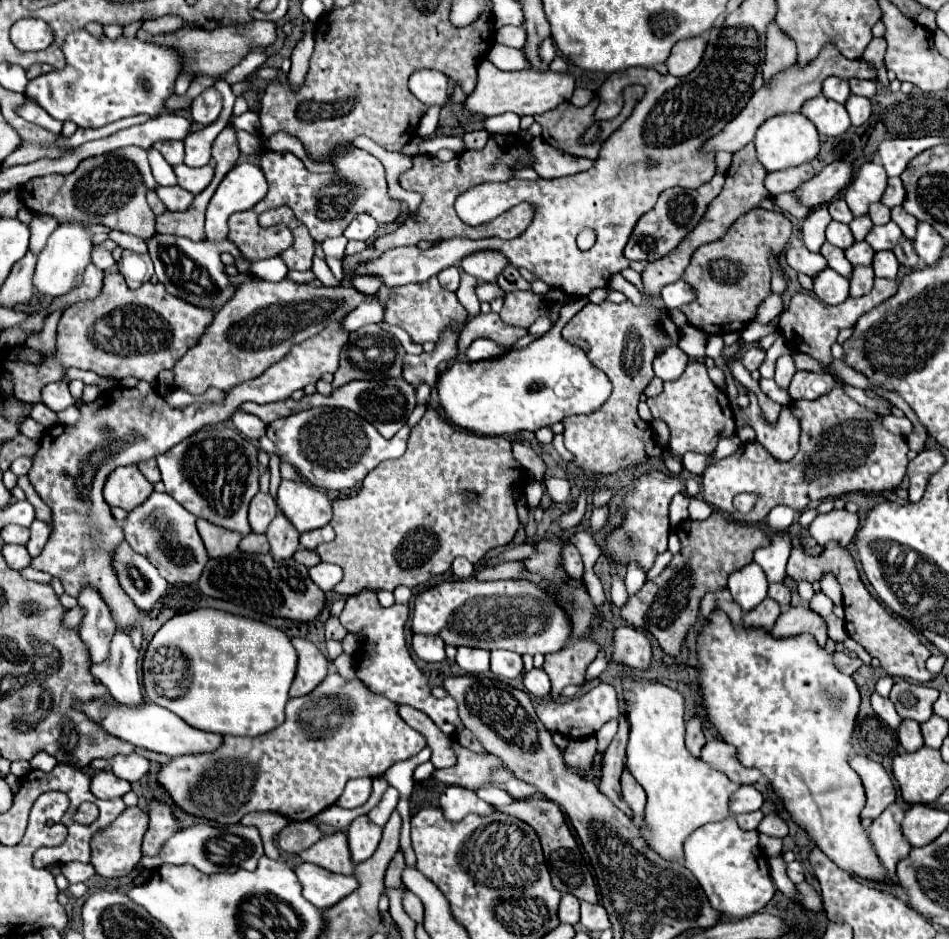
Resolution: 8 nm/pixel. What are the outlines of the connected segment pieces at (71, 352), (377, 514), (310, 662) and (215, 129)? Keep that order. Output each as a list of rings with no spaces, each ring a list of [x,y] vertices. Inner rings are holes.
[[[109,273],[103,281],[99,299],[69,307],[57,327],[57,355],[45,357],[43,365],[5,363],[5,371],[13,375],[15,397],[25,403],[41,401],[41,387],[59,381],[65,367],[93,371],[101,377],[137,377],[155,381],[163,369],[171,369],[211,325],[215,311],[195,307],[165,291],[161,283],[143,283],[139,289],[129,289],[121,273]]]
[[[429,407],[413,427],[403,457],[379,463],[363,479],[363,487],[353,499],[333,501],[331,525],[337,537],[331,543],[319,545],[317,553],[321,561],[335,563],[343,569],[343,579],[335,585],[339,595],[349,597],[363,589],[393,591],[397,585],[423,585],[431,577],[449,571],[453,559],[459,555],[477,565],[485,551],[512,541],[520,526],[513,491],[517,485],[523,487],[525,479],[527,473],[515,461],[511,443],[505,437],[483,437],[473,431],[461,431],[445,421],[437,409]],[[467,493],[475,493],[477,499],[469,501]]]
[[[293,639],[293,647],[297,649],[299,663],[289,697],[301,697],[313,691],[327,677],[327,659],[307,639]]]
[[[219,80],[214,84],[214,87],[223,97],[223,108],[214,123],[203,127],[201,131],[193,131],[183,141],[185,143],[185,165],[189,165],[189,167],[203,167],[209,163],[211,145],[213,145],[215,137],[221,133],[221,129],[227,126],[232,115],[236,96],[233,94],[231,86],[226,81]]]

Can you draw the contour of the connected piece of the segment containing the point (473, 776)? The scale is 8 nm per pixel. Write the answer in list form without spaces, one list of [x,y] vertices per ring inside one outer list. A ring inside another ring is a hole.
[[[455,741],[455,753],[457,753],[457,765],[449,769],[437,769],[433,773],[435,779],[443,781],[445,785],[459,785],[467,789],[479,789],[485,783],[491,783],[491,769],[503,767],[495,755],[477,755],[465,747],[461,747]]]

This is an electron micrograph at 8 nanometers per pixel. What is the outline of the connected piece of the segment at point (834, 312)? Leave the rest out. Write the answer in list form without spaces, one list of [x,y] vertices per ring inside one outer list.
[[[877,277],[877,279],[875,279],[875,285],[873,285],[873,291],[869,291],[867,295],[857,297],[857,299],[849,297],[845,303],[835,305],[835,307],[825,305],[823,301],[815,299],[815,297],[809,295],[809,293],[797,293],[797,295],[793,295],[793,299],[789,301],[787,309],[779,315],[779,331],[781,331],[781,335],[787,339],[787,343],[789,343],[791,349],[797,349],[797,351],[813,357],[813,359],[819,361],[825,369],[829,369],[829,365],[831,365],[831,361],[833,361],[831,345],[833,345],[833,341],[837,341],[839,331],[845,329],[845,327],[853,327],[863,313],[871,311],[875,305],[879,305],[879,303],[883,303],[885,299],[889,299],[891,295],[895,295],[897,283],[899,283],[897,279],[879,279],[879,277]]]

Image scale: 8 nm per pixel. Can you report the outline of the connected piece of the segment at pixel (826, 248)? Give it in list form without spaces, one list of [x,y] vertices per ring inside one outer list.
[[[823,243],[823,247],[821,247],[821,255],[827,259],[829,267],[835,269],[839,275],[843,275],[843,277],[849,277],[849,275],[851,275],[853,265],[847,261],[847,257],[845,257],[845,253],[843,253],[841,249],[833,247],[831,243]]]

